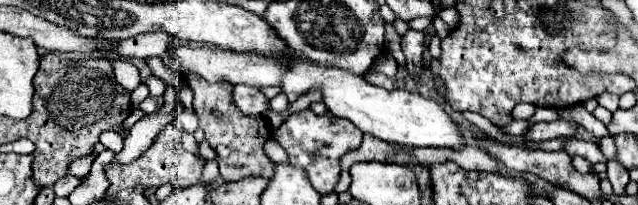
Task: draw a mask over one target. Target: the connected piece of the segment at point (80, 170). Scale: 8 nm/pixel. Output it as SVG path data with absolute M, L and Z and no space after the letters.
M84 155L84 157L78 157L70 163L68 167L68 175L74 175L74 177L84 177L90 173L90 167L92 167L92 161L94 161L94 155Z

